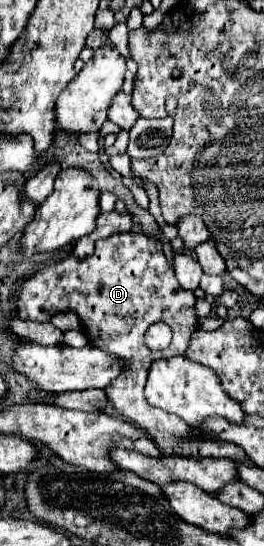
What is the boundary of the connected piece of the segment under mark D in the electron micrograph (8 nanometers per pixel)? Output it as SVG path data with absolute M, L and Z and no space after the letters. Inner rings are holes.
M126 232L98 240L94 254L88 258L68 256L58 264L38 270L34 276L20 284L16 310L22 320L34 322L48 322L54 312L76 312L88 344L118 356L124 364L122 374L104 390L108 394L108 400L132 424L146 430L162 452L194 458L210 456L248 462L242 448L234 444L216 444L214 440L194 440L194 444L186 444L182 436L186 436L186 432L194 432L194 428L186 426L186 422L178 420L178 416L150 406L144 398L150 364L156 358L182 356L188 348L190 336L198 328L194 304L194 292L184 290L178 284L174 270L164 256L162 242L142 232ZM154 322L164 322L172 328L172 342L164 352L152 352L144 342L144 334Z

